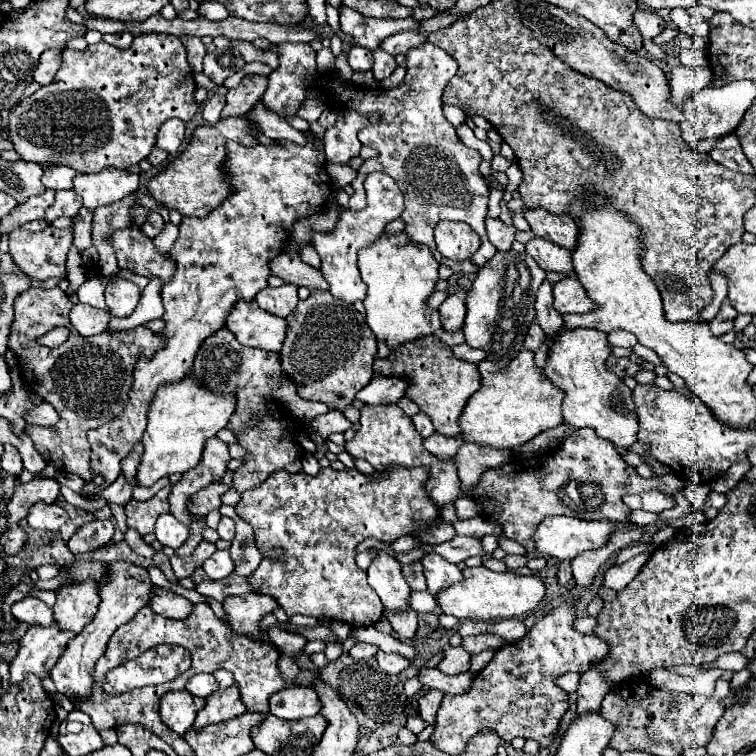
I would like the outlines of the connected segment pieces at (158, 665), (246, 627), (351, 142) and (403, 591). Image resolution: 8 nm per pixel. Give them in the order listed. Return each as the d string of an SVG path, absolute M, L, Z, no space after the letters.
M160 644L160 646L146 650L138 658L128 660L128 664L122 664L122 666L110 670L106 674L106 682L102 688L106 694L118 696L118 694L124 694L124 692L130 692L134 688L148 686L148 684L164 684L164 682L170 682L170 680L178 678L180 674L184 674L190 668L190 660L192 658L190 658L190 652L186 648L172 646L172 644Z
M252 592L252 598L228 596L224 600L224 612L232 630L246 634L254 640L262 640L262 628L258 626L258 622L274 608L276 608L276 600L272 596L258 592Z
M340 112L338 122L326 130L324 136L324 152L328 164L348 164L350 158L356 158L360 154L360 140L358 130L364 128L368 120L360 116L358 112Z
M370 548L372 564L368 566L368 584L376 590L384 604L384 614L408 608L410 586L402 576L402 566L392 554L380 548Z

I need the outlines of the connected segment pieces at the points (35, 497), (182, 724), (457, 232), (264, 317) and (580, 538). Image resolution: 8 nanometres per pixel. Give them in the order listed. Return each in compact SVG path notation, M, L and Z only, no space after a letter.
M34 478L28 484L18 484L12 500L8 502L8 526L20 524L36 502L54 502L60 494L60 484L52 478Z
M178 690L178 692L168 692L164 700L160 702L160 716L162 722L174 730L178 736L184 736L198 714L200 708L204 708L206 700L200 700L192 696L188 690Z
M440 222L434 228L434 242L438 252L450 260L470 258L478 246L478 234L464 222Z
M240 302L226 318L226 328L244 346L280 352L286 340L288 322L264 312L256 302Z
M550 516L536 528L532 540L538 556L572 560L588 548L604 546L608 534L626 524L628 522L622 524L612 524L608 520L584 522L568 516Z

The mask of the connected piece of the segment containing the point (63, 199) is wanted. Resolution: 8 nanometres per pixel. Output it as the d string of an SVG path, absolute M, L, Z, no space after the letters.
M58 190L54 204L46 212L46 222L52 222L58 216L76 216L78 210L82 208L80 198L76 196L74 190Z

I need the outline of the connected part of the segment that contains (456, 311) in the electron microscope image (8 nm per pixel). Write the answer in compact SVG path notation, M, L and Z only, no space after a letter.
M458 281L459 290L456 294L450 294L444 304L438 308L440 312L440 322L442 322L442 328L446 332L456 332L462 328L464 324L464 318L466 318L466 304L464 304L464 298L466 298L468 290L472 288L471 281Z

